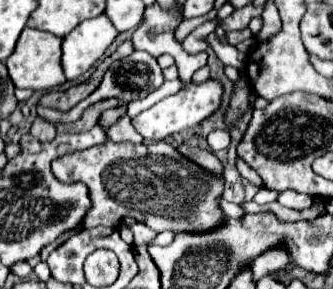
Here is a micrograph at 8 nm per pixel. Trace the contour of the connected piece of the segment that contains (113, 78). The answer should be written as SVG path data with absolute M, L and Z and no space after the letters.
M134 51L132 55L128 55L126 59L120 59L116 61L106 73L104 73L104 79L102 83L98 85L98 89L88 95L84 101L80 101L74 109L70 109L68 113L56 113L54 109L44 109L44 107L38 107L38 117L42 117L44 121L52 123L52 125L58 125L58 123L74 123L82 117L84 109L90 107L92 103L98 103L102 99L120 99L124 103L130 103L130 101L138 101L138 99L144 99L148 93L152 93L154 89L158 89L160 85L164 83L164 73L160 69L160 65L156 63L156 59L150 55L150 53L144 53L144 51Z

